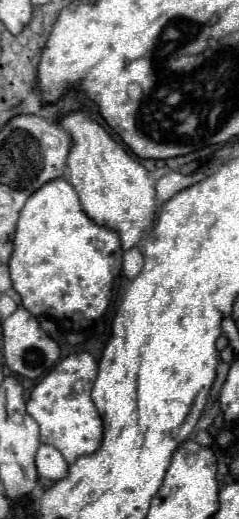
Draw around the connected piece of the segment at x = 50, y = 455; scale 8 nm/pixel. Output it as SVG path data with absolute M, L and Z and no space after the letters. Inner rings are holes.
M41 445L35 457L37 463L37 471L41 477L49 479L49 481L57 481L63 479L67 475L67 461L63 459L63 455L53 447L53 445Z

